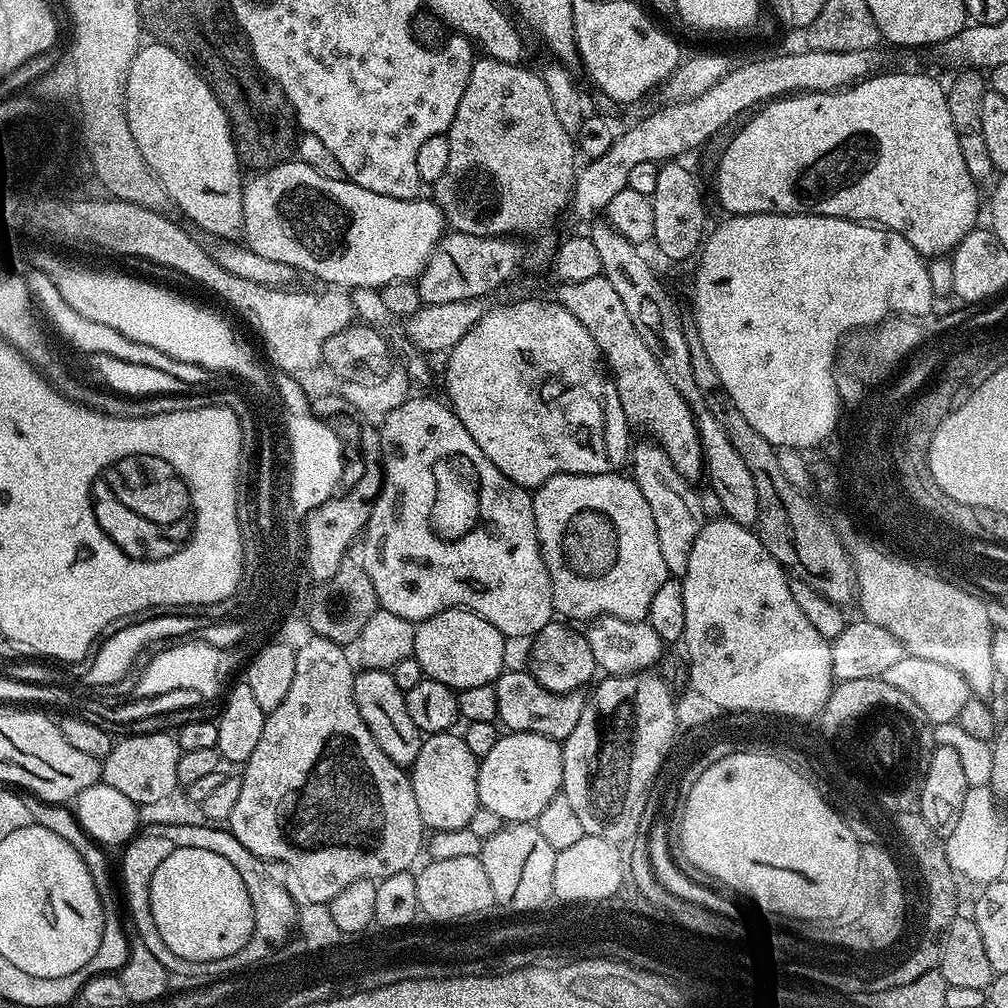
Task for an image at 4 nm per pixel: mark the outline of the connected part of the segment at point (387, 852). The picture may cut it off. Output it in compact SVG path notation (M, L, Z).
M312 634L304 645L296 648L296 661L294 662L294 682L290 686L290 694L282 698L282 706L278 706L272 712L267 713L262 738L258 738L258 746L254 746L254 754L250 754L248 763L243 765L240 781L242 790L238 793L238 802L234 805L234 810L228 816L227 823L230 831L238 838L247 850L261 857L267 862L275 862L283 865L290 873L296 875L296 880L300 883L300 892L309 904L332 903L338 893L346 890L359 880L370 880L379 882L384 877L396 875L399 872L407 872L413 866L416 855L422 852L422 845L426 840L426 825L422 814L418 810L418 798L414 798L414 786L411 775L405 769L400 768L374 742L374 734L362 722L362 714L358 714L358 706L354 702L354 667L348 661L348 656L341 645L330 642L326 638Z

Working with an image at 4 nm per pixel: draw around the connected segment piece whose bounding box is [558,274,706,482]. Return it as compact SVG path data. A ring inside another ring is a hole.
M601 274L586 282L561 283L559 287L558 302L560 305L570 310L570 314L574 314L574 318L578 318L578 322L582 322L586 330L590 330L594 342L600 347L601 357L606 361L606 367L616 382L618 398L624 407L624 415L632 422L645 420L652 427L653 434L657 436L653 437L674 462L678 474L682 474L689 482L696 482L696 479L705 471L706 461L704 449L700 447L700 431L696 429L696 417L692 407L684 401L682 394L678 394L678 390L674 390L674 386L670 386L670 378L666 378L662 366L658 366L654 354L650 354L646 342L642 342L638 330L634 330L634 322L630 322L630 314L626 314L626 306L622 306L622 298L618 298L614 286L610 286L608 279Z

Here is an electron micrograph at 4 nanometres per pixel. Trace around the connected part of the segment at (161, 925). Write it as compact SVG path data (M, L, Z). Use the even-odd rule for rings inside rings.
M178 848L156 870L154 870L153 880L150 882L150 911L154 914L155 925L158 926L158 932L161 934L163 942L179 958L188 959L190 962L217 962L231 961L239 951L247 944L252 931L254 930L254 906L251 905L250 894L247 893L246 884L242 882L241 875L234 870L234 866L222 858L219 854L214 854L213 848L210 850L200 850L192 848Z

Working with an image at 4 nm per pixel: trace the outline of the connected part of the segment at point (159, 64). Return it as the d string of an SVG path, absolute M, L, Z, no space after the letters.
M159 42L151 43L145 43L140 48L130 66L128 85L125 88L125 116L128 119L129 136L137 144L142 158L163 182L175 207L180 207L190 219L197 220L204 228L211 224L220 228L221 237L235 237L244 222L246 184L243 179L240 181L242 161L236 153L232 125L203 75L174 49Z

